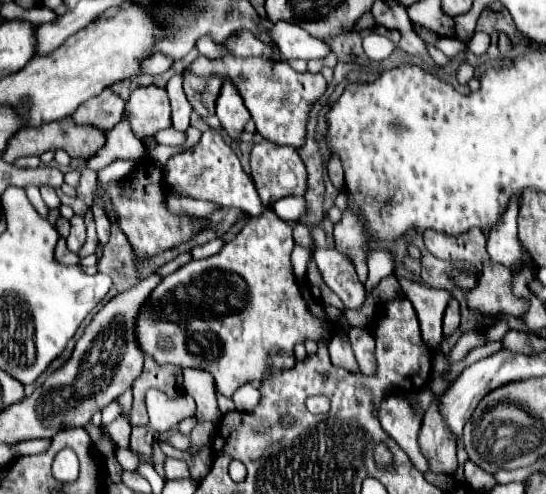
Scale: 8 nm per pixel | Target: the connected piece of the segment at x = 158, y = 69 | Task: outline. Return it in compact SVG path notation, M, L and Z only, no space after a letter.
M154 54L154 58L150 58L144 66L144 72L146 74L164 74L166 70L170 70L172 66L172 58L170 56L164 56L164 54Z

